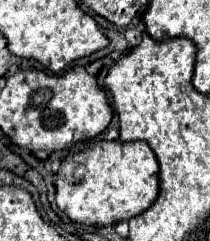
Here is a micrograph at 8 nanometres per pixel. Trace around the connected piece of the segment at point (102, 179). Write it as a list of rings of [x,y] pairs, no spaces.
[[[95,139],[87,149],[67,155],[61,161],[61,167],[57,171],[57,181],[55,181],[55,203],[57,207],[71,219],[83,225],[115,225],[119,221],[127,221],[139,213],[143,213],[157,197],[159,193],[159,165],[155,159],[155,153],[151,147],[143,141],[105,141],[105,139]]]

